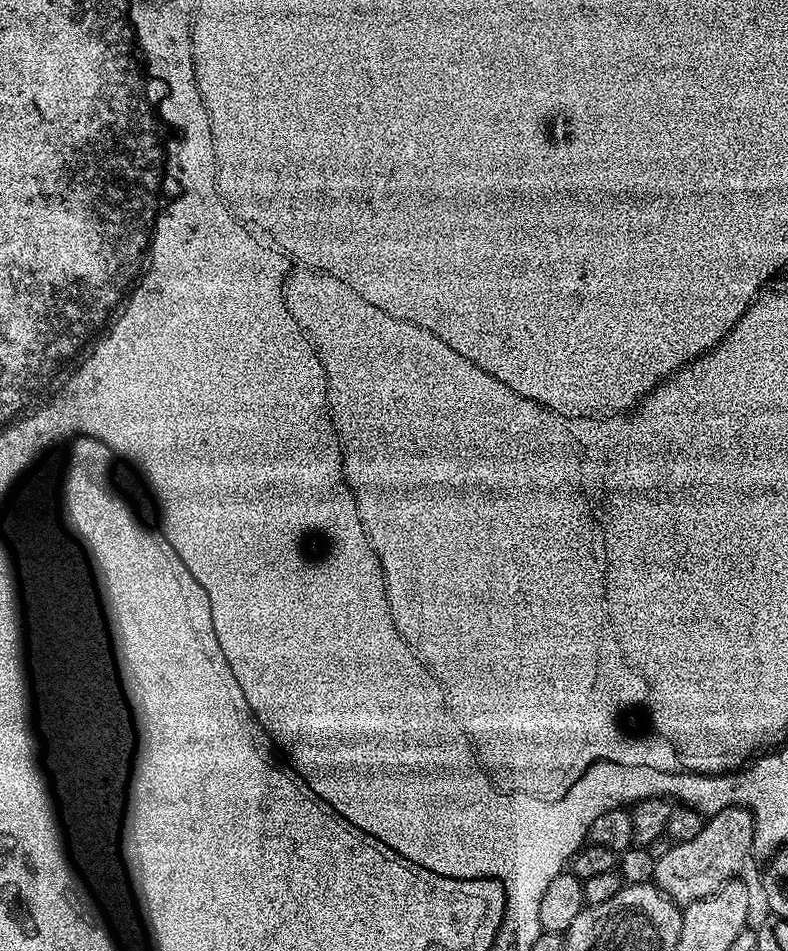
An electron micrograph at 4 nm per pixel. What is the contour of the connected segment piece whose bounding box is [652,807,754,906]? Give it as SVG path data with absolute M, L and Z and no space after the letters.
M727 808L718 814L707 817L704 828L690 842L673 844L662 858L656 860L652 879L656 887L681 906L690 902L698 902L698 898L706 898L714 894L726 881L735 880L741 875L740 867L753 855L752 839L754 838L754 818L747 808Z

